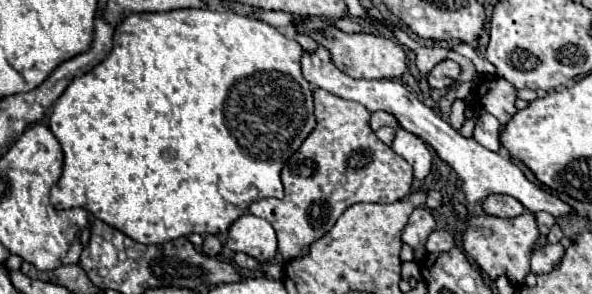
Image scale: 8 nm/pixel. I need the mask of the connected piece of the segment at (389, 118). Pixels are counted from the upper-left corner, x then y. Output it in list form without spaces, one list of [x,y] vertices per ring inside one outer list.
[[[374,112],[372,120],[370,120],[370,126],[372,126],[372,130],[378,130],[380,126],[392,126],[394,130],[400,128],[398,120],[392,114],[388,114],[388,112]]]

